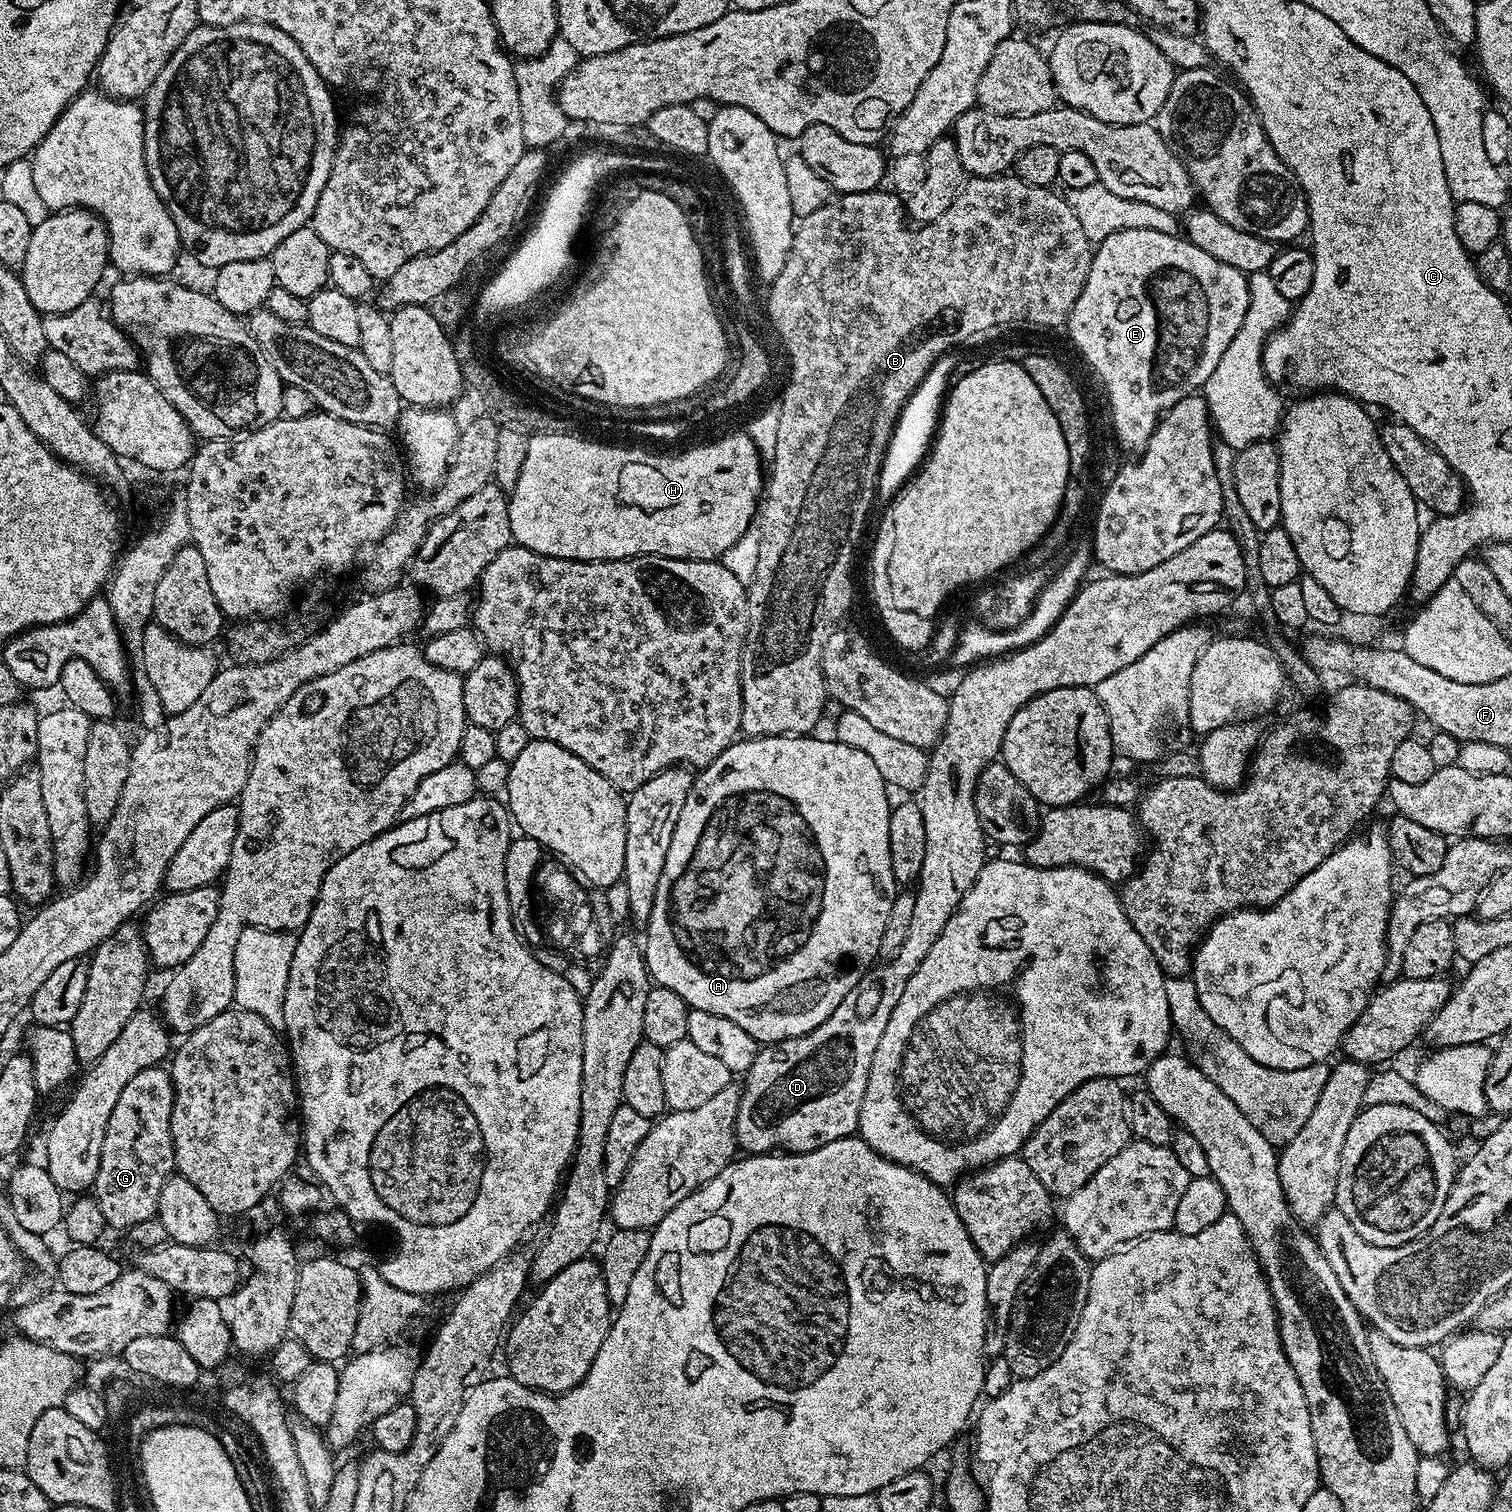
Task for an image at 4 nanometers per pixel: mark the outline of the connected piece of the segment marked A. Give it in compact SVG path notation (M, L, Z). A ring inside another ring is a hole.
M805 734L802 736L740 738L726 750L722 750L722 754L718 754L718 758L714 758L714 762L699 769L698 775L692 781L692 789L686 794L686 802L682 805L682 814L678 814L678 826L674 830L674 839L670 841L670 854L666 854L666 866L662 866L662 878L658 878L654 910L646 925L648 937L642 940L642 951L648 967L648 975L659 987L674 990L674 994L678 994L678 998L686 1001L689 1009L697 1008L698 1010L706 1010L710 1014L722 1014L722 1018L730 1018L730 1022L738 1022L738 1026L742 1026L742 1030L746 1030L746 1034L753 1036L756 1043L761 1046L776 1044L787 1036L810 1034L810 1030L822 1026L822 1022L826 1022L826 1018L830 1018L830 1014L834 1014L834 1010L838 1010L838 1002L842 1002L842 998L846 998L846 994L850 994L850 990L854 990L857 982L862 979L869 968L873 967L874 961L880 956L882 930L886 930L886 917L890 915L890 906L898 891L898 883L890 864L890 816L892 812L890 803L888 804L888 793L890 792L882 775L878 772L878 767L875 766L874 759L860 749L840 744L835 738L815 740L814 737L815 735Z

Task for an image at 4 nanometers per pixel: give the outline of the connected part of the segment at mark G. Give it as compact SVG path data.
M164 1066L147 1068L142 1070L142 1074L134 1074L134 1078L126 1082L126 1090L118 1094L118 1102L106 1126L106 1138L102 1142L102 1158L98 1162L98 1174L94 1185L96 1205L102 1210L102 1218L109 1229L126 1230L134 1226L134 1222L146 1222L156 1216L162 1186L166 1186L166 1182L174 1175L176 1166L170 1130L170 1114L173 1110L172 1074Z

